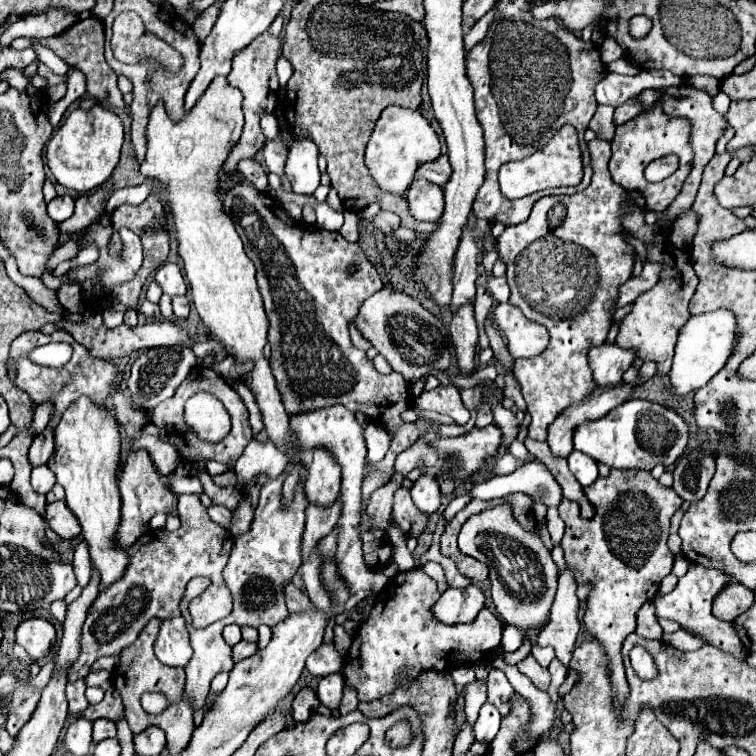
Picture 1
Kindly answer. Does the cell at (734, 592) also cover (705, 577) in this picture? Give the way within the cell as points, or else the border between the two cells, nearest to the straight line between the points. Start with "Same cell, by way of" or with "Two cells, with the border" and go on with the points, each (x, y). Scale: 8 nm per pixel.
Two cells, with the border (733, 623), (724, 622), (716, 618), (712, 614), (711, 607), (714, 598), (723, 590), (723, 587), (734, 580)

